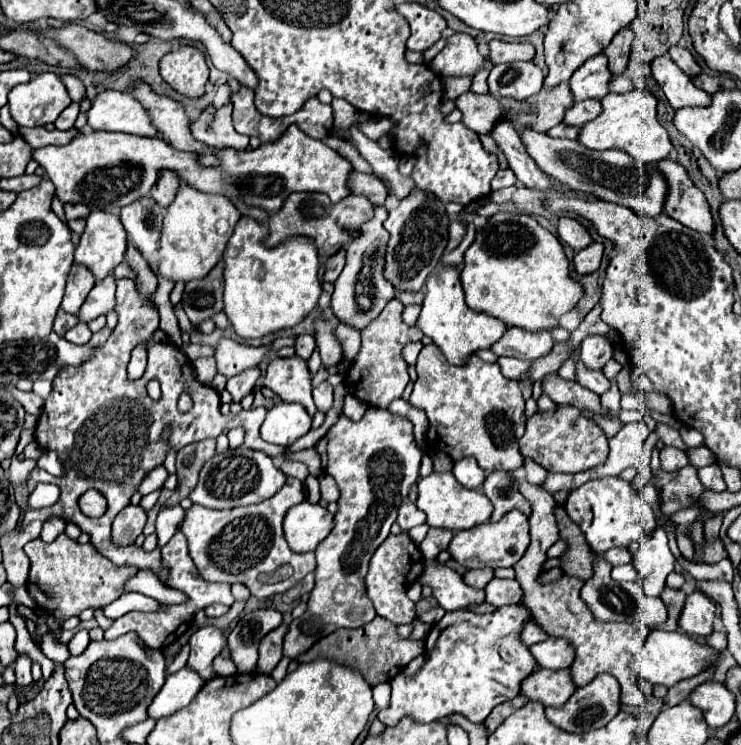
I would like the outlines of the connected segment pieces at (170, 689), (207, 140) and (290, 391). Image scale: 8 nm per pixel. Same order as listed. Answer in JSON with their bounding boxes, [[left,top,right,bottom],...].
[[148,668,204,720],[192,104,248,150],[256,356,316,416]]

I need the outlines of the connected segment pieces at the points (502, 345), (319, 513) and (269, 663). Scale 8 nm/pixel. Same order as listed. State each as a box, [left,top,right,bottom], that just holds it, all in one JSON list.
[[492,328,554,360],[284,502,334,552],[258,626,288,674]]

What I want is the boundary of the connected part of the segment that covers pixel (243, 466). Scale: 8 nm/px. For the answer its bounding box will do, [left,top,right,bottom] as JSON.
[190,446,286,510]

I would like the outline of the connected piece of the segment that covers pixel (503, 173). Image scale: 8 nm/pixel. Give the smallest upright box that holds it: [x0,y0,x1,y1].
[492,170,516,190]

